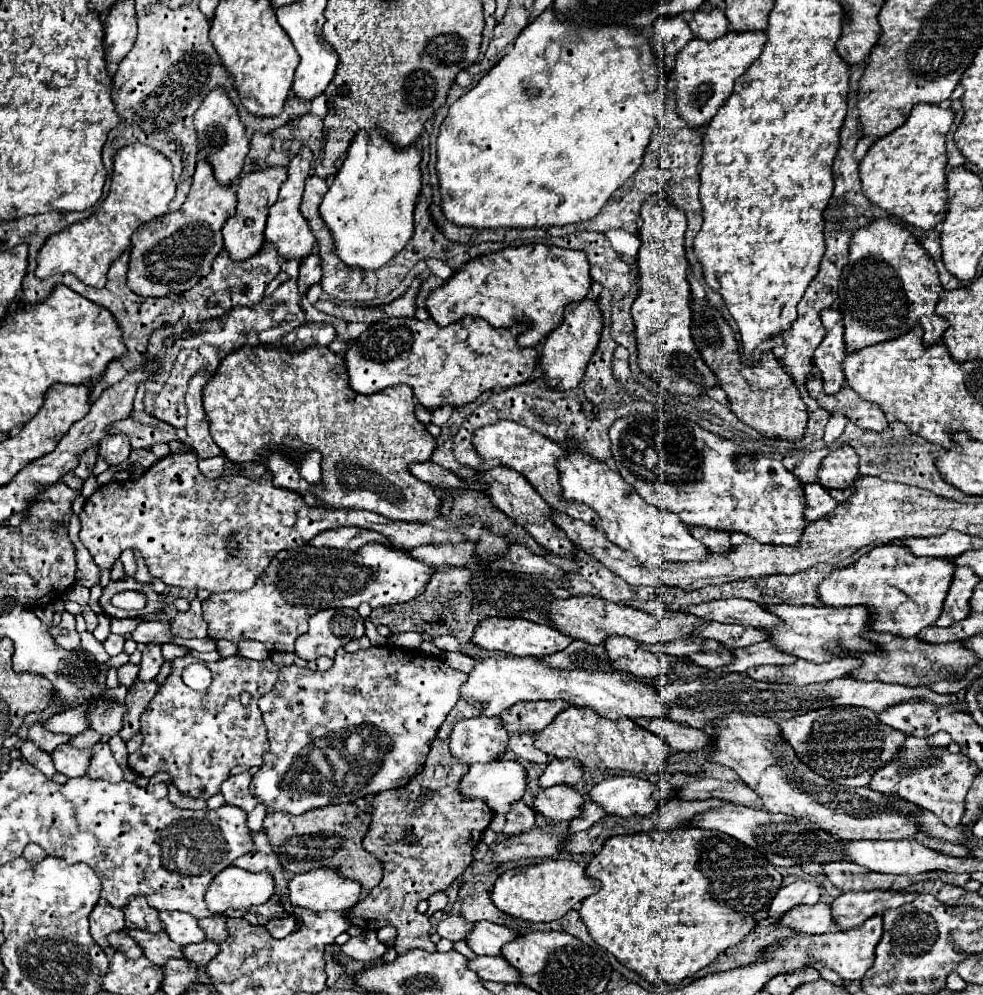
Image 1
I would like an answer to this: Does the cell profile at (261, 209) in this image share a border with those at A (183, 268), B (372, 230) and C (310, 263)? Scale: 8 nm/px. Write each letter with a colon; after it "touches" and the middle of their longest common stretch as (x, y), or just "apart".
A: touches (228, 218)
B: apart
C: apart

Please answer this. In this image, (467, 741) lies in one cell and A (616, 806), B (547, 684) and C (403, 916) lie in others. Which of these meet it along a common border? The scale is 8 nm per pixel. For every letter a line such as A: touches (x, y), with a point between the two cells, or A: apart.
A: apart
B: touches (490, 716)
C: touches (450, 736)

